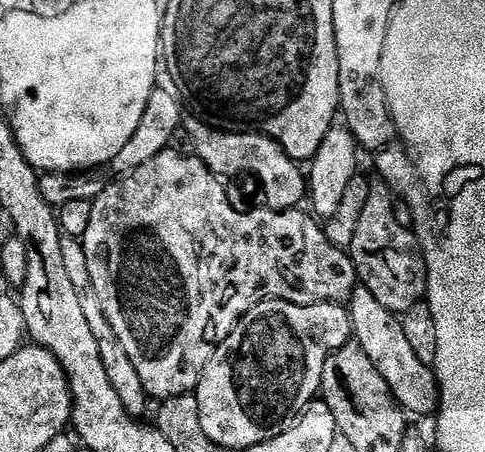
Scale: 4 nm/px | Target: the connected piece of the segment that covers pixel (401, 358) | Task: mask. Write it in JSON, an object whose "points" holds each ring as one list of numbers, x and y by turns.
{"points":[[363,287,353,293,350,312,354,340,362,347,362,351,366,351,366,355,370,355,370,363,378,367,400,408,408,415,417,413,420,417,431,418,440,408,440,385,436,381,433,366,414,355,414,347,410,347,410,339,406,339,404,334,403,320,382,307,372,290]]}

